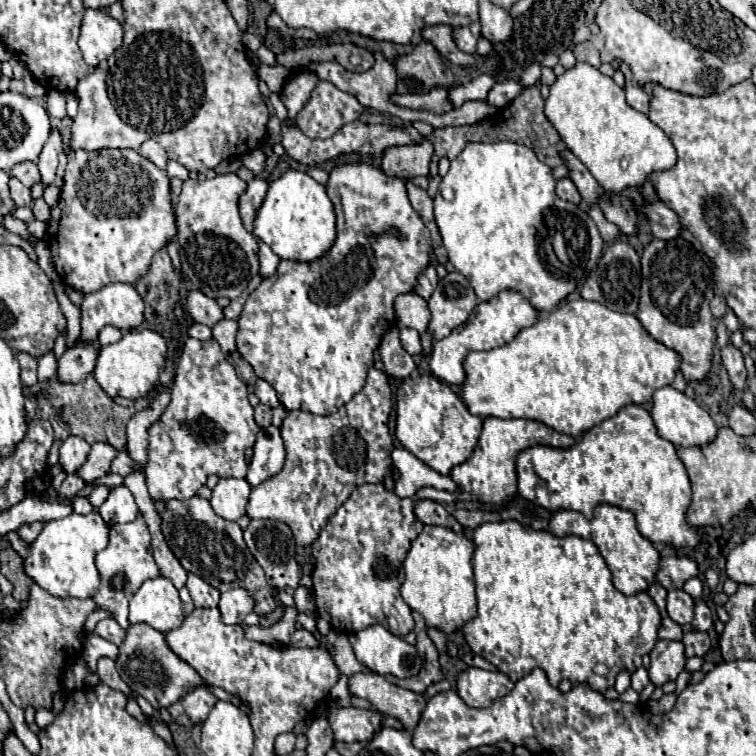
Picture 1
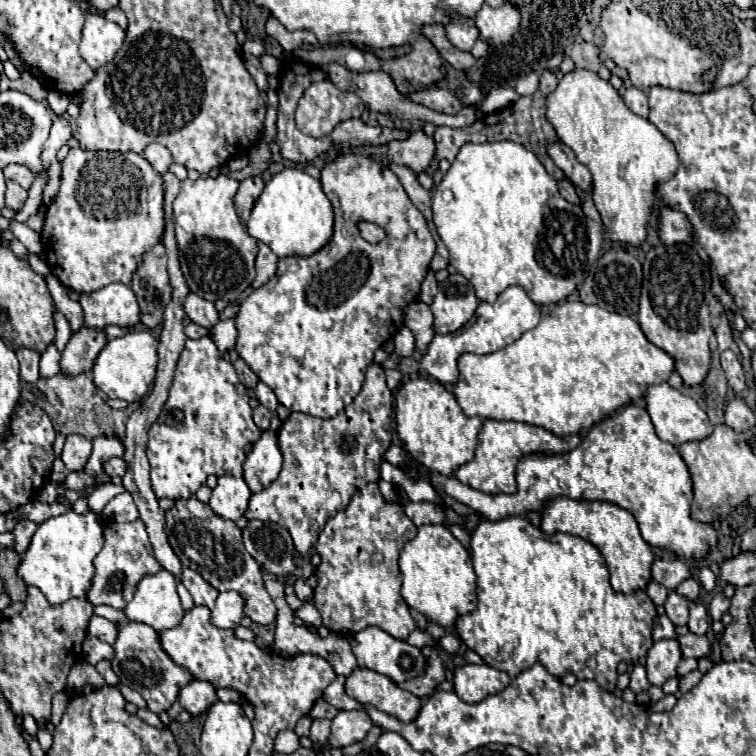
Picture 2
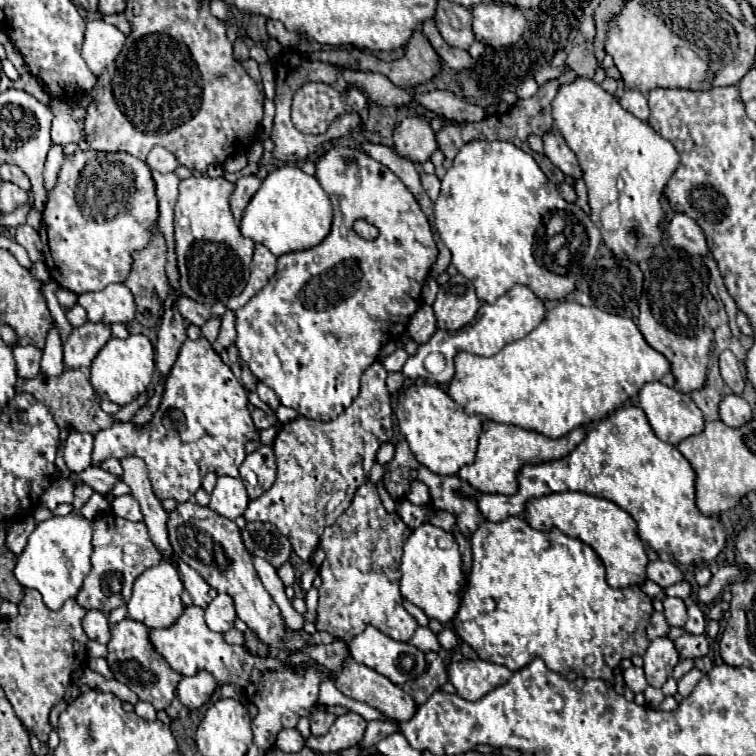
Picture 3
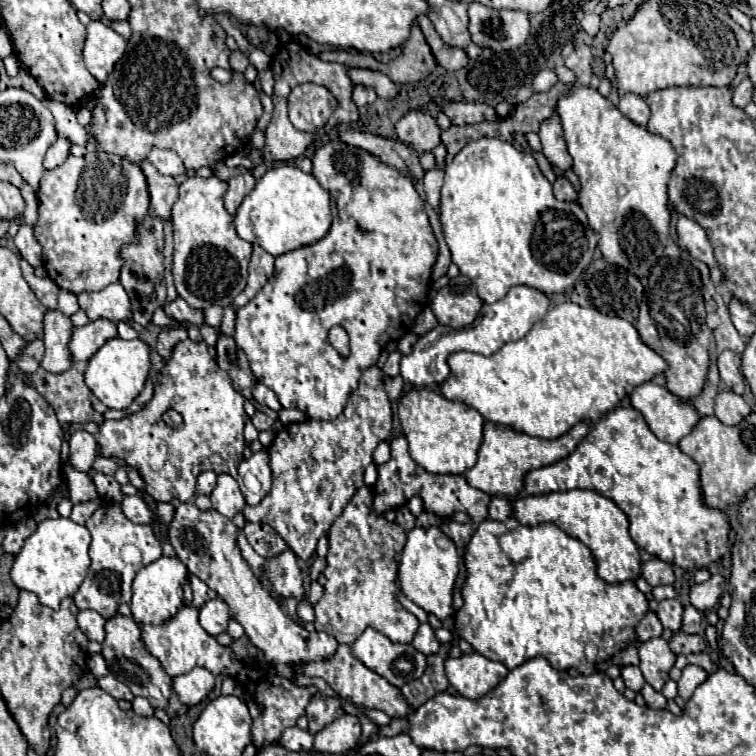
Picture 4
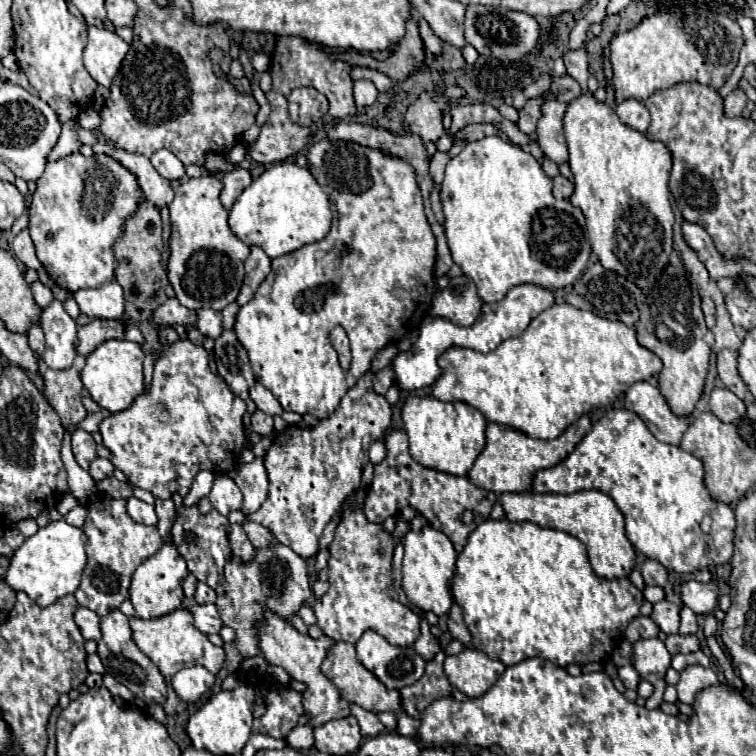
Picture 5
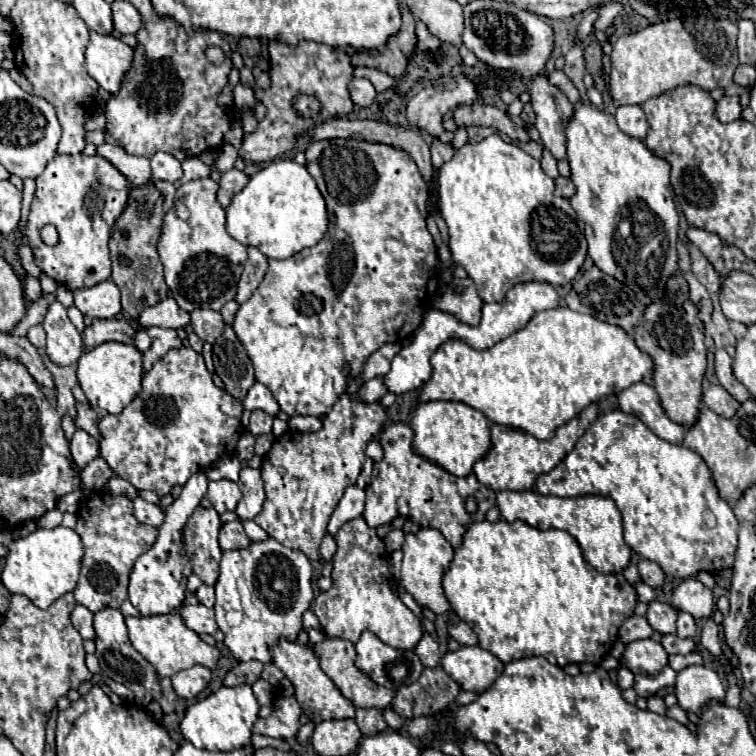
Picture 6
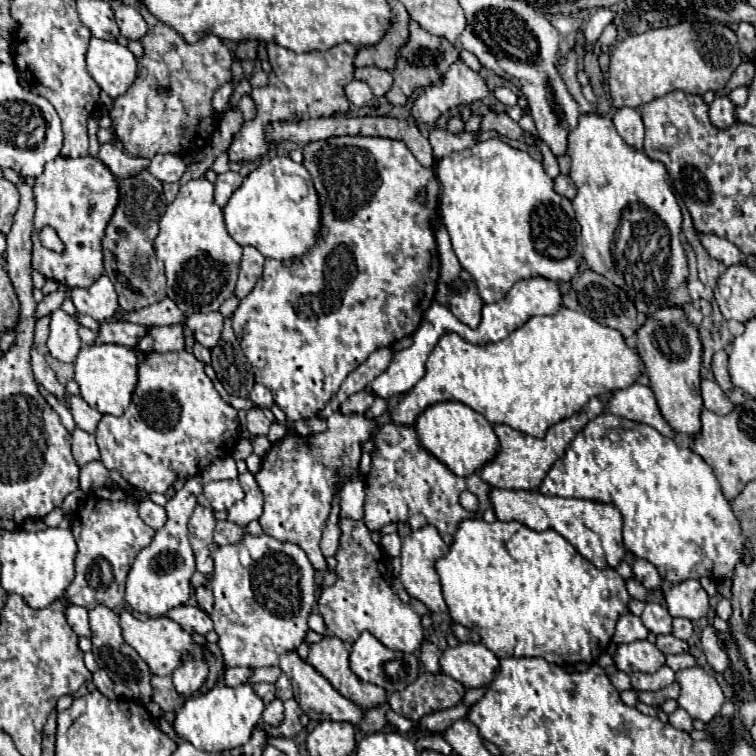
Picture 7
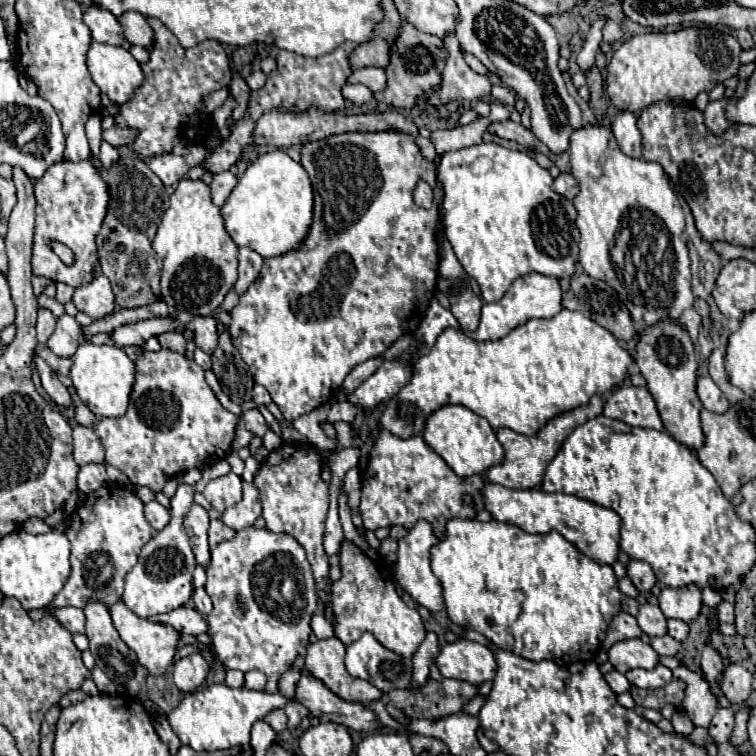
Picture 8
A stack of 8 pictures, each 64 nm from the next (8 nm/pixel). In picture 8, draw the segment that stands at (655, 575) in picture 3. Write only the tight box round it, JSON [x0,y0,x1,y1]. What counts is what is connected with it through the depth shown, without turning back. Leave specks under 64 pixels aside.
[628,560,656,592]

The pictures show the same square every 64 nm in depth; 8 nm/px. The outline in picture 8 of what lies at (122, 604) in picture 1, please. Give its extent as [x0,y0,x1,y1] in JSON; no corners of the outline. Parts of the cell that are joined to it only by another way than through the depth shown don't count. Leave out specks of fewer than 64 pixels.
[50,486,156,608]

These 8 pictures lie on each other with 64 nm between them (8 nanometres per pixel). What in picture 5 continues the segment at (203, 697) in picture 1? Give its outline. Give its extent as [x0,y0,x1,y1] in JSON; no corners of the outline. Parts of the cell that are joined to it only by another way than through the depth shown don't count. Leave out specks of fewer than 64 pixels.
[172,666,214,702]

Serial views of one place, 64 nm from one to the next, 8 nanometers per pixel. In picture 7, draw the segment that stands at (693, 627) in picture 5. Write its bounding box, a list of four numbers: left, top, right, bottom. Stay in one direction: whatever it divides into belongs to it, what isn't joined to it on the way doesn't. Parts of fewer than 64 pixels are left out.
[672,618,692,640]

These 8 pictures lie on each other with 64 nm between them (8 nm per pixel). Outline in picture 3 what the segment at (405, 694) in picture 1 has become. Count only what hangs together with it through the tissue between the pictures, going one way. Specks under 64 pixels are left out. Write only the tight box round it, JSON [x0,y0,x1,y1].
[332,658,416,722]

